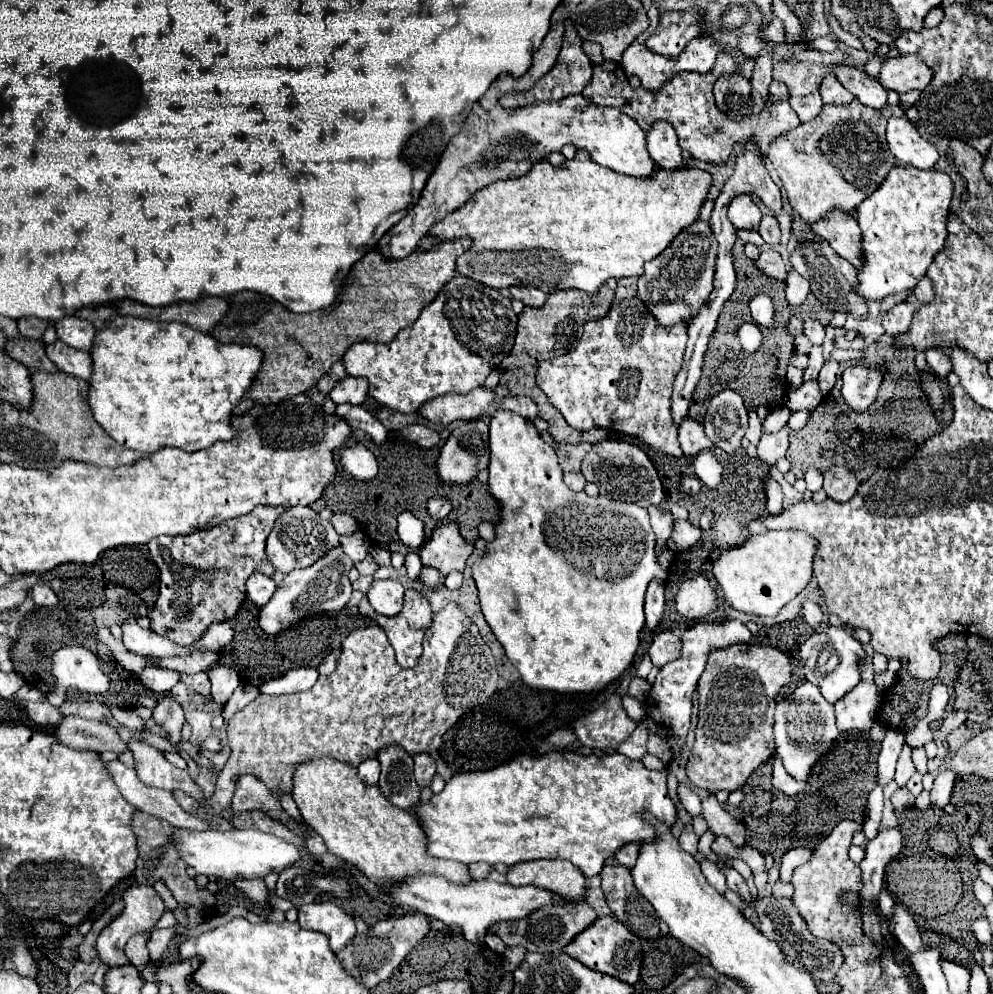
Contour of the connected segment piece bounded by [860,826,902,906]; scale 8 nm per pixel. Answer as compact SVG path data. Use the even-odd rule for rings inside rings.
M898 826L880 828L874 840L866 844L866 856L860 862L860 870L864 876L864 906L874 906L878 902L878 894L884 884L884 868L886 864L902 850L902 832Z

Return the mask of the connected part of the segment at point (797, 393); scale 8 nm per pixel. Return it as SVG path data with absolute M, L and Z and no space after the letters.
M804 382L800 388L790 390L786 394L784 406L788 406L792 412L796 412L796 410L814 412L820 402L822 402L822 394L818 390L818 384L816 382L808 382L808 384Z

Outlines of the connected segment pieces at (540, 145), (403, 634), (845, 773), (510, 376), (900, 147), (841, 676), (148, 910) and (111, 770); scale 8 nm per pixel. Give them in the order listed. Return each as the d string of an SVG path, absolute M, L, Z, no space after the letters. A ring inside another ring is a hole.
M582 94L566 96L560 102L540 102L522 108L504 108L496 104L492 110L484 110L476 102L466 116L460 134L448 142L416 206L408 210L408 214L388 230L388 234L384 234L378 248L388 258L408 256L436 222L464 206L474 192L498 180L512 180L528 174L532 164L542 162L554 150L562 150L564 144L588 150L594 162L612 168L614 172L648 176L654 170L654 162L644 146L644 138L644 130L640 130L632 118L620 110L596 106Z
M412 588L406 590L406 594L404 594L404 606L402 606L402 610L396 616L380 616L380 614L376 614L372 610L372 606L370 606L370 602L368 602L366 596L360 600L358 608L360 608L362 616L370 616L386 632L386 636L388 636L394 652L396 652L398 664L402 668L414 668L418 664L420 656L422 656L422 636L424 636L424 630L432 622L432 610L430 610L430 602L426 600L426 596L422 592L418 592L418 590L412 590Z
M840 734L836 746L828 754L824 754L824 758L816 764L816 770L808 780L806 792L790 798L772 786L774 758L768 764L754 770L752 778L748 778L746 784L740 788L744 792L740 808L744 812L746 844L754 848L754 842L760 838L784 838L786 842L778 848L770 844L770 840L764 840L766 844L758 846L760 854L770 852L774 856L774 862L780 864L782 854L792 846L816 848L828 836L828 832L832 832L832 826L836 826L840 820L856 820L862 824L866 798L870 790L876 786L878 752L880 746L874 744L868 734ZM824 798L834 798L836 806L824 806Z
M602 286L594 296L592 294L584 294L580 290L556 290L556 292L552 292L546 298L544 306L540 306L540 308L526 306L524 312L518 316L516 344L514 344L512 352L502 360L504 374L500 378L500 384L508 386L510 394L524 394L524 396L530 396L532 400L536 400L536 404L540 408L540 416L544 420L548 420L548 424L550 424L548 432L554 436L556 442L566 442L566 444L590 442L590 444L596 444L600 440L606 440L608 434L610 434L606 428L592 428L588 432L578 432L572 426L568 426L564 416L548 402L546 394L536 386L534 374L536 374L536 364L540 360L550 358L554 354L562 354L562 352L568 350L568 346L578 342L584 324L588 320L602 318L610 310L612 298L614 298L614 290L610 290L608 286Z
M908 118L888 120L886 142L902 166L930 170L938 160L936 148L918 134L918 130L912 126Z
M850 626L844 628L834 628L826 634L812 634L802 646L800 646L800 660L804 664L804 676L808 682L818 684L822 690L822 696L830 702L836 704L846 692L850 692L858 682L860 682L860 670L858 662L864 656L862 644L850 636Z
M132 884L126 892L124 892L124 910L120 912L118 918L114 918L98 936L96 940L96 950L98 950L98 956L104 960L104 964L108 966L122 966L122 964L128 964L128 958L124 956L124 944L126 940L130 940L130 936L138 934L138 932L148 932L150 928L154 928L154 924L160 920L162 912L167 907L162 898L158 896L158 892L154 890L154 886L150 884Z
M112 760L112 762L102 762L106 772L110 774L110 778L114 780L114 784L118 786L120 794L138 810L144 810L152 816L158 816L166 822L170 822L172 826L180 826L180 828L188 828L188 830L204 830L210 828L202 818L196 818L194 814L188 814L180 808L180 804L176 804L176 800L172 798L170 792L166 790L156 790L150 786L144 786L138 776L136 770L124 766L120 760Z

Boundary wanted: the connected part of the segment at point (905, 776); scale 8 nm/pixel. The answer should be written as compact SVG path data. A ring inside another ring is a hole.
M904 742L902 754L900 754L898 764L896 764L896 782L898 782L900 786L904 786L904 784L912 778L914 772L916 772L916 768L914 768L914 762L912 762L912 746L908 746L908 744Z

